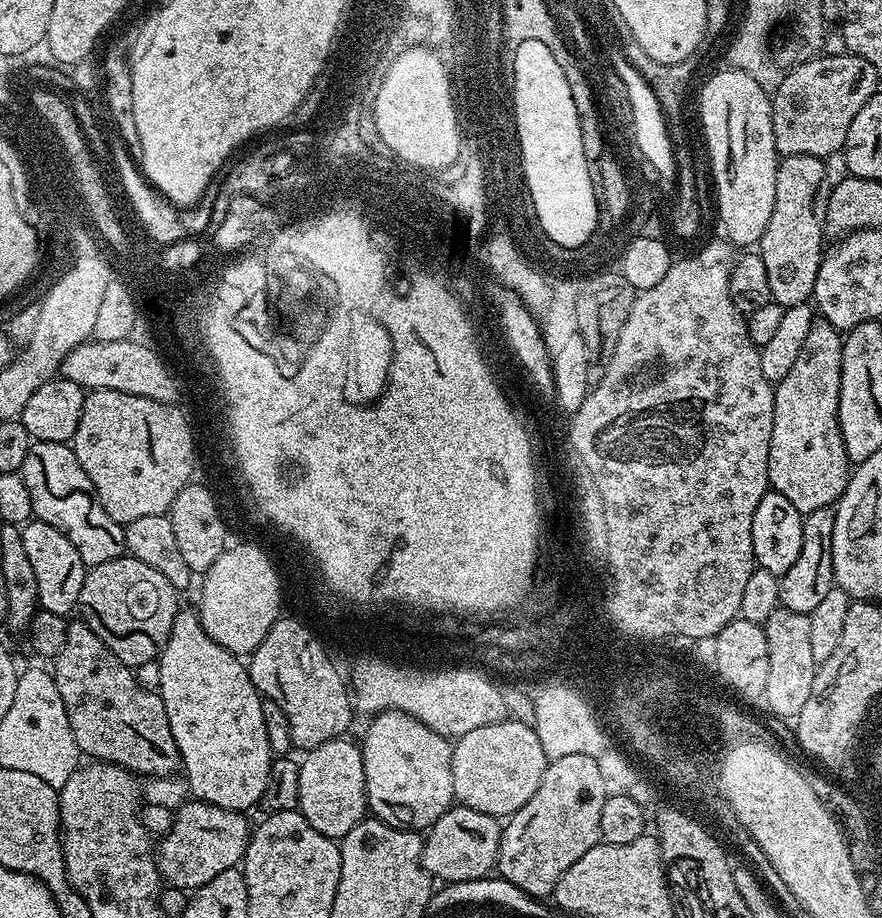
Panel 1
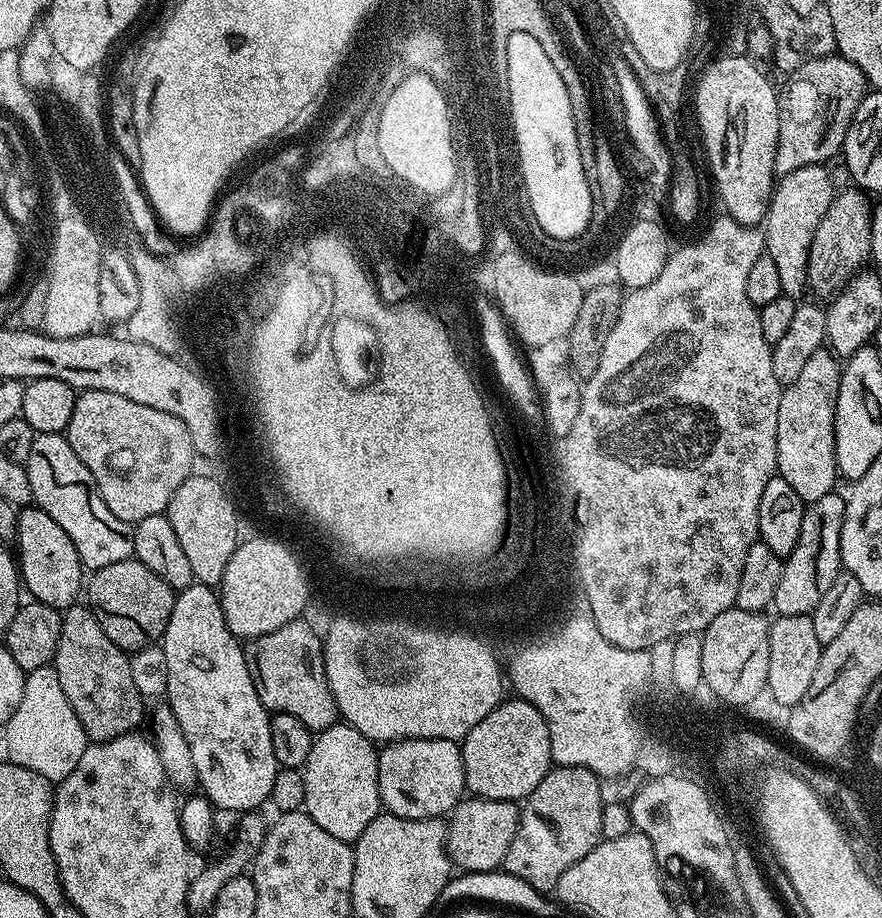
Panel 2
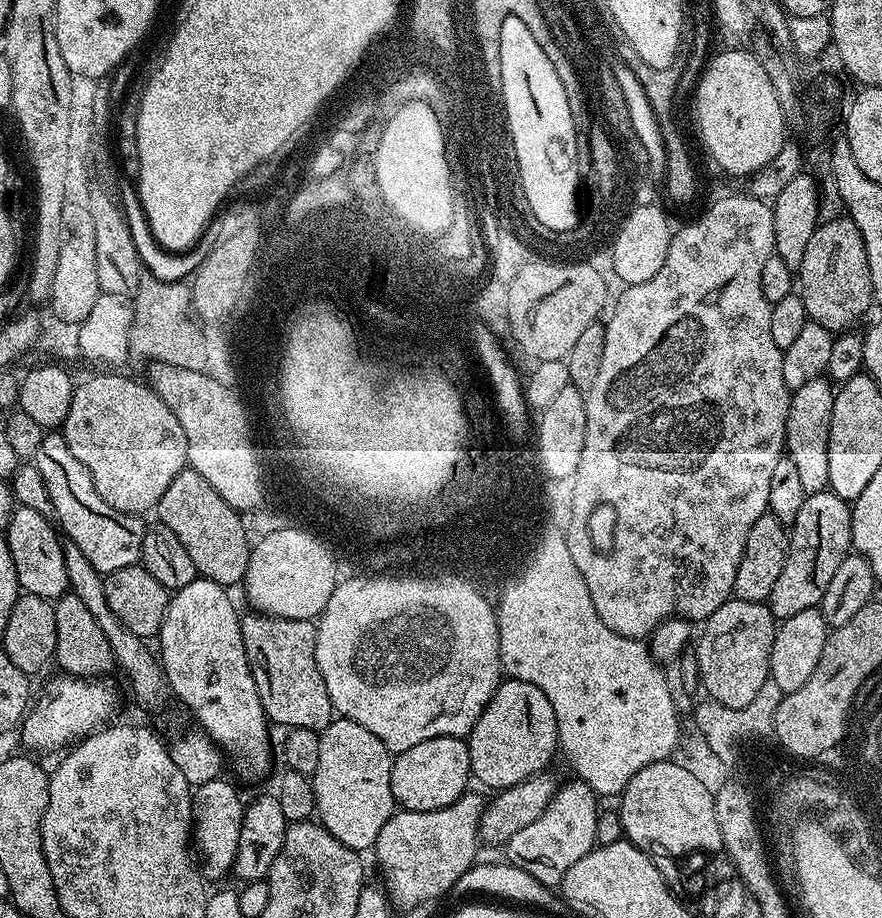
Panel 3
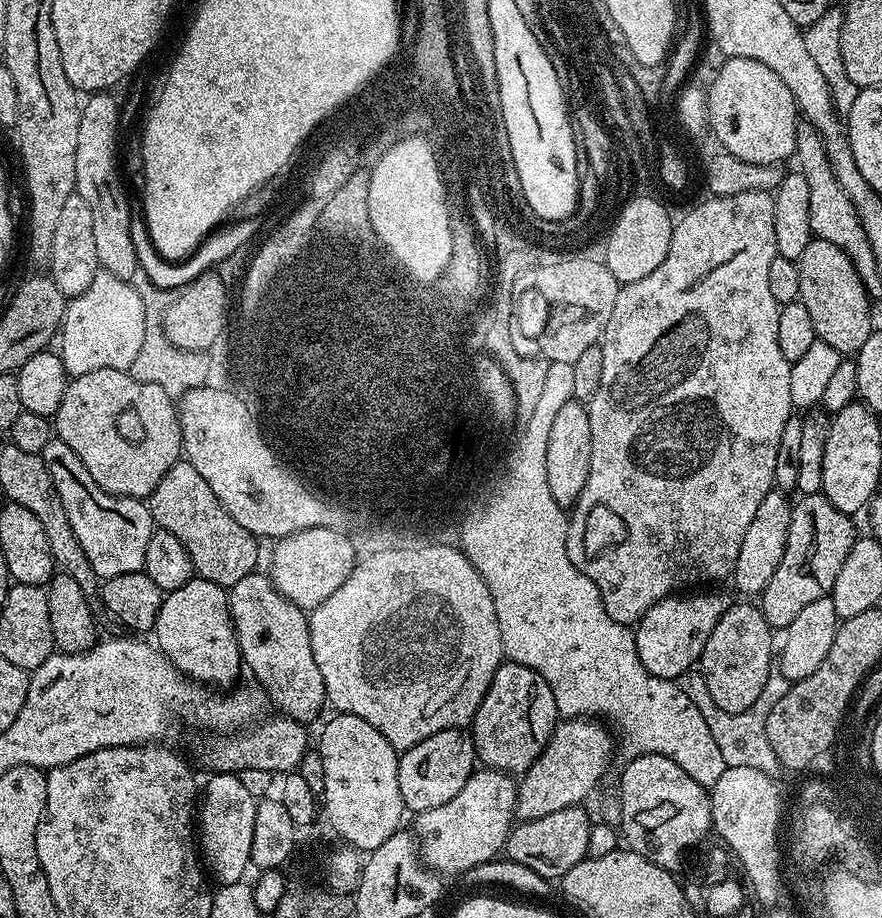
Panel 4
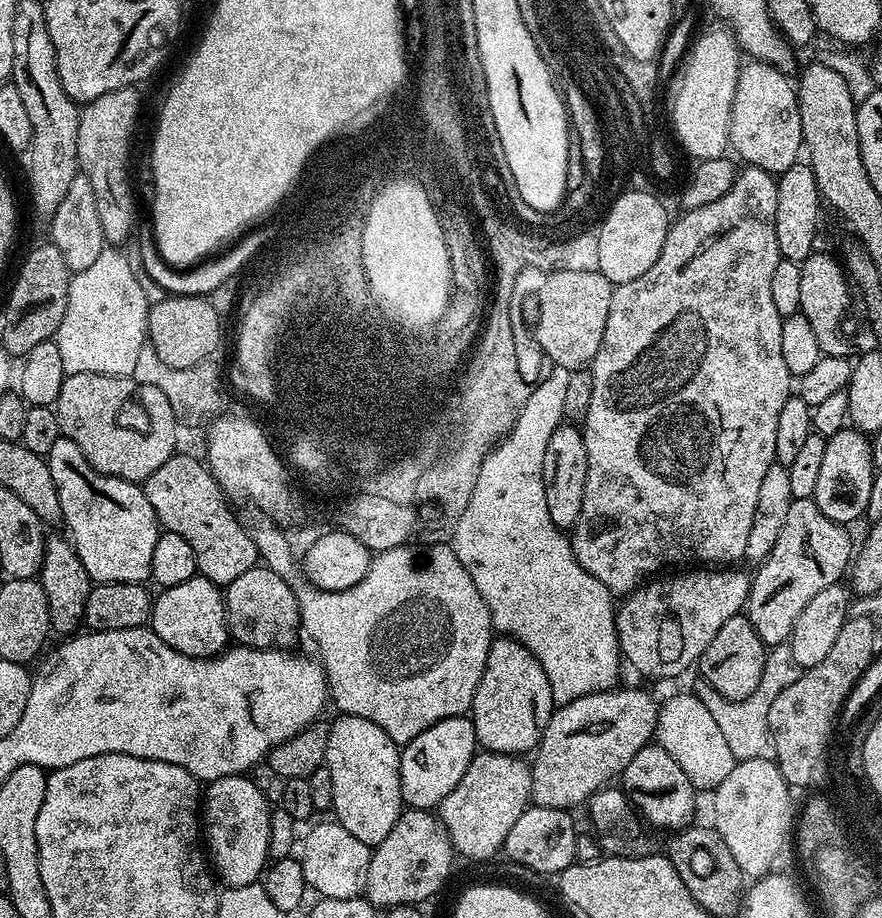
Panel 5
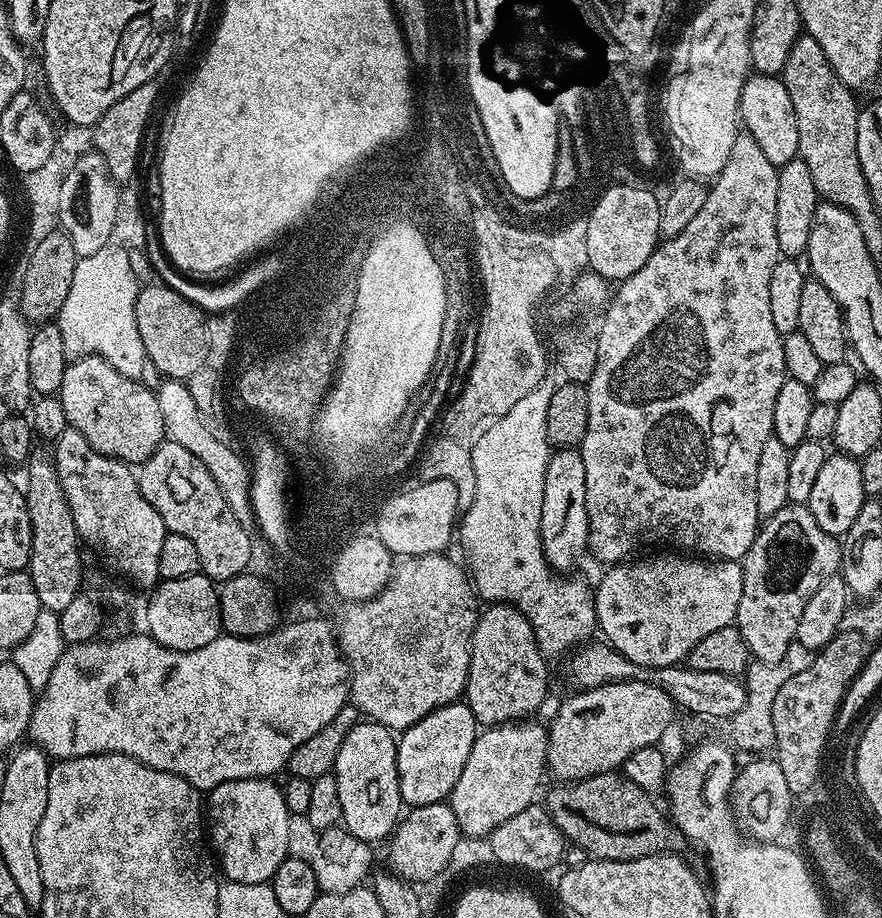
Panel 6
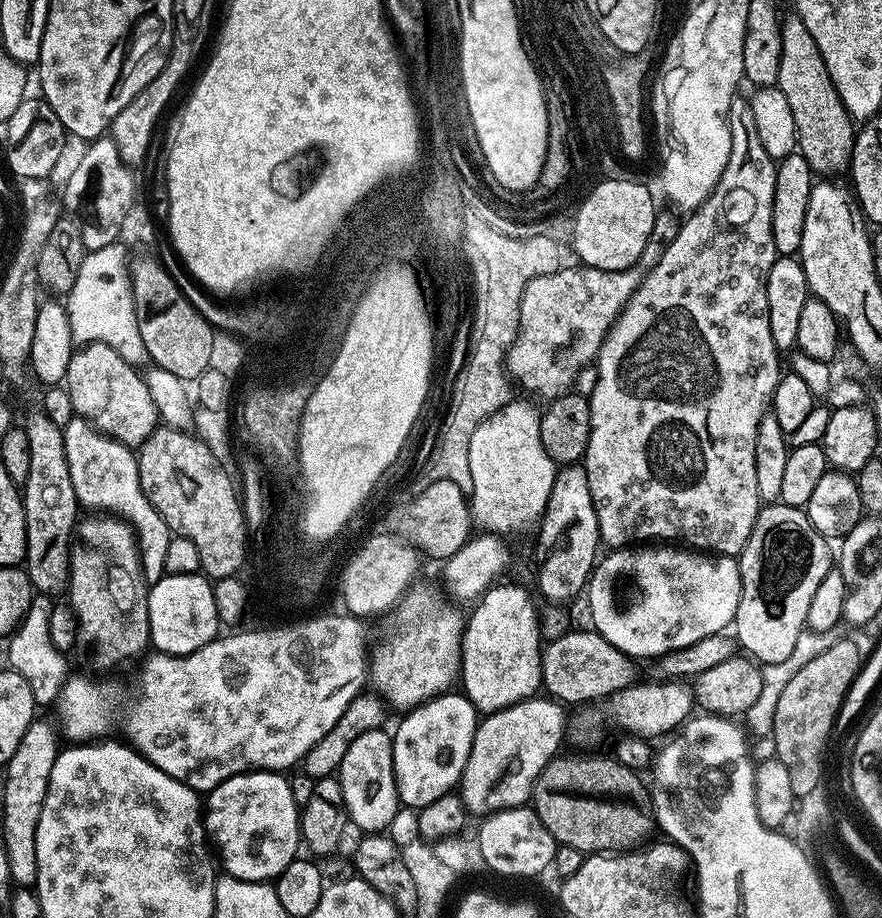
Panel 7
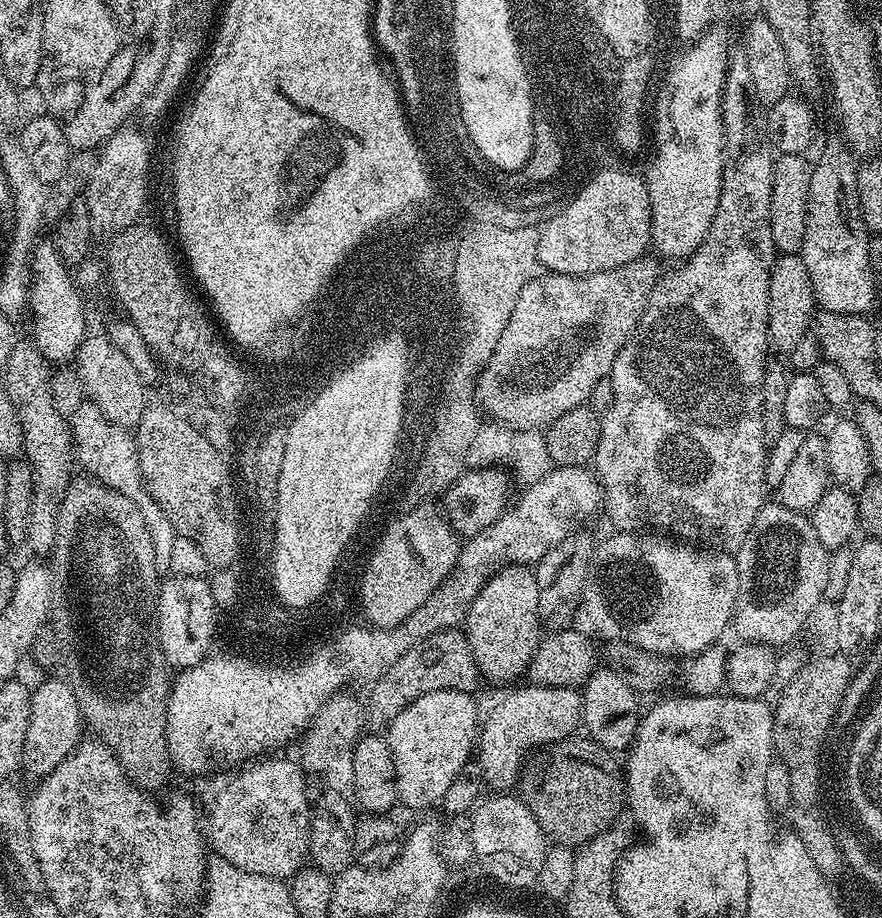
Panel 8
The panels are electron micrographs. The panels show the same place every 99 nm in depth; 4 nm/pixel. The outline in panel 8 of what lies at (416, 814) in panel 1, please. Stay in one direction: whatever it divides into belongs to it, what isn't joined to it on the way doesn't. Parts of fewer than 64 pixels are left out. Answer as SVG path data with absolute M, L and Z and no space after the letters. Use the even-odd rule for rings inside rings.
M442 690L434 694L422 694L410 706L406 706L393 718L386 728L386 739L394 754L394 770L396 771L396 794L399 803L408 808L432 808L441 803L450 784L458 778L461 771L470 761L474 745L478 740L478 716L476 720L476 704L473 697L466 692Z

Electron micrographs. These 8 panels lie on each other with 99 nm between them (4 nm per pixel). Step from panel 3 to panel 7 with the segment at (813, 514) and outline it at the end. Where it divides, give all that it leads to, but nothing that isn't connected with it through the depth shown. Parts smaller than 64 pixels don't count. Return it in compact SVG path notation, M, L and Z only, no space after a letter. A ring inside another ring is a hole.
M765 503L754 522L754 530L740 551L740 601L736 607L734 640L751 659L761 665L783 662L797 645L797 639L808 622L810 602L814 598L822 578L834 567L834 552L828 549L829 541L810 522L804 508L785 504Z

